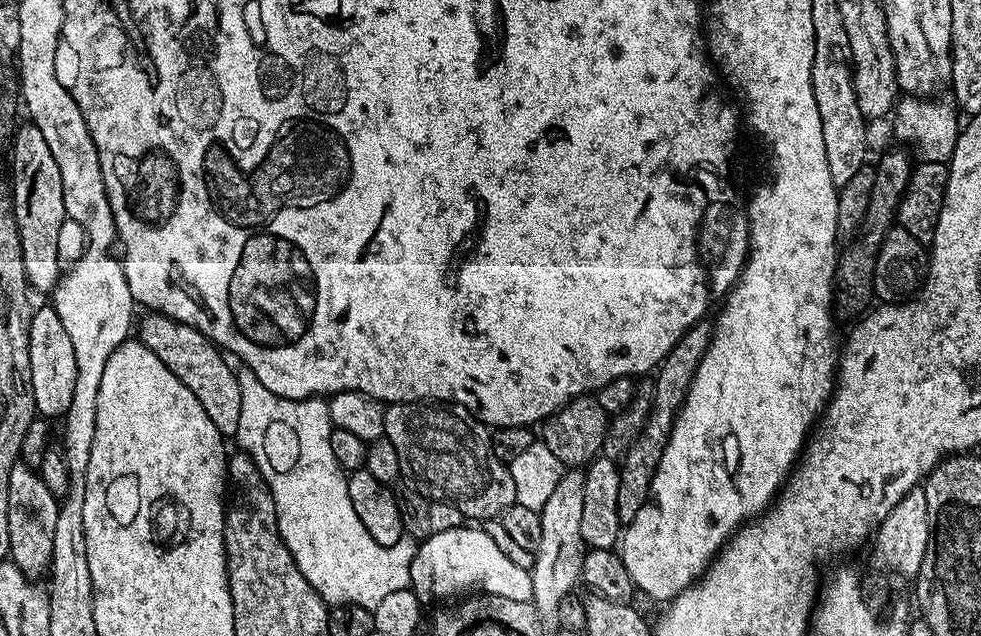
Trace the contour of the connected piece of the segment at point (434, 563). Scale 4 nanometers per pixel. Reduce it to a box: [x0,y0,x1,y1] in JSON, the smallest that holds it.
[410,526,533,604]

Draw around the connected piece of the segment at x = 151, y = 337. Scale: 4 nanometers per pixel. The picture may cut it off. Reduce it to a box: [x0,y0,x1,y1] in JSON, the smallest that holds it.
[139,314,242,437]

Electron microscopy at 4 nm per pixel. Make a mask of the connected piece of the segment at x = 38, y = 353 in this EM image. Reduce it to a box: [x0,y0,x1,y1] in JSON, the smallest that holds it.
[30,306,78,418]

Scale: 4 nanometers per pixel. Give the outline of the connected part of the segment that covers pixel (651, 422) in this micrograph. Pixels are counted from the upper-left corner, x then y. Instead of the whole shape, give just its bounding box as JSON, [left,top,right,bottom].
[618,342,708,526]

